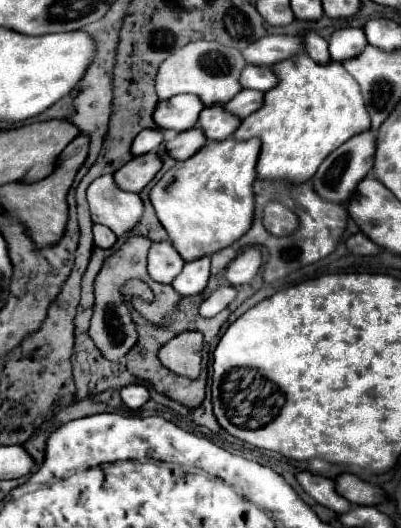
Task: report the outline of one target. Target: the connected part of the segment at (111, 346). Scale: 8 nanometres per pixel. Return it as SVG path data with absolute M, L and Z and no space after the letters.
M131 236L113 256L109 256L99 272L99 278L95 280L95 308L93 308L93 318L91 318L91 328L89 328L89 336L91 340L95 342L95 346L103 352L103 356L107 360L113 360L113 362L119 362L131 348L133 344L137 342L137 330L135 330L135 322L131 318L131 312L129 312L129 306L127 302L123 300L121 296L121 288L127 280L131 278L139 278L143 282L147 282L153 292L155 292L155 298L157 298L157 304L161 306L175 306L177 310L177 304L179 300L183 298L179 292L173 290L171 284L157 284L149 272L147 272L147 250L151 248L151 240L149 238L143 238L143 236Z

